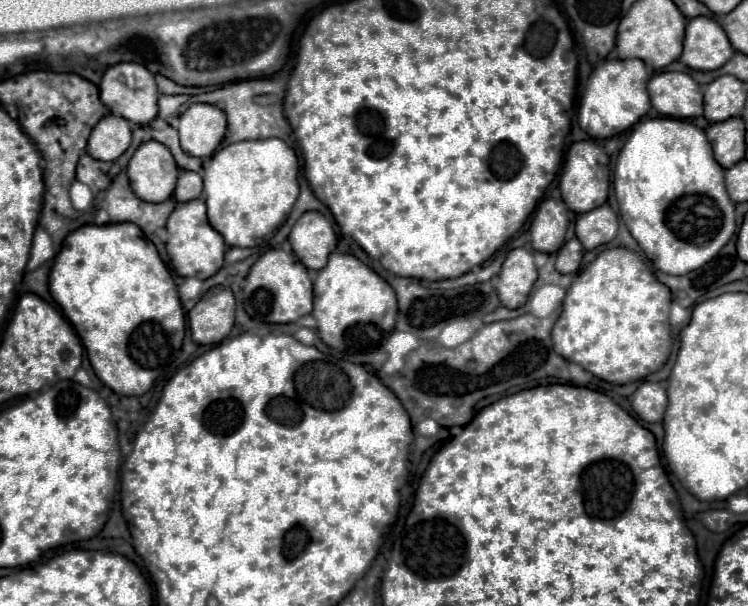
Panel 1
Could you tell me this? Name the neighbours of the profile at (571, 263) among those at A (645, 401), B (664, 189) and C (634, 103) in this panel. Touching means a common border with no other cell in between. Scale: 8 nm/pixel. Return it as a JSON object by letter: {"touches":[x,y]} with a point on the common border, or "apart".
{"A":"apart","B":"apart","C":"apart"}

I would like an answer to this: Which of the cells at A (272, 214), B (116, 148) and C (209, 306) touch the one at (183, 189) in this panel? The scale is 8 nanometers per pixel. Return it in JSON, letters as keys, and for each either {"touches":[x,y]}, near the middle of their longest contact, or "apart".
{"A":{"touches":[202,184]},"B":"apart","C":"apart"}

